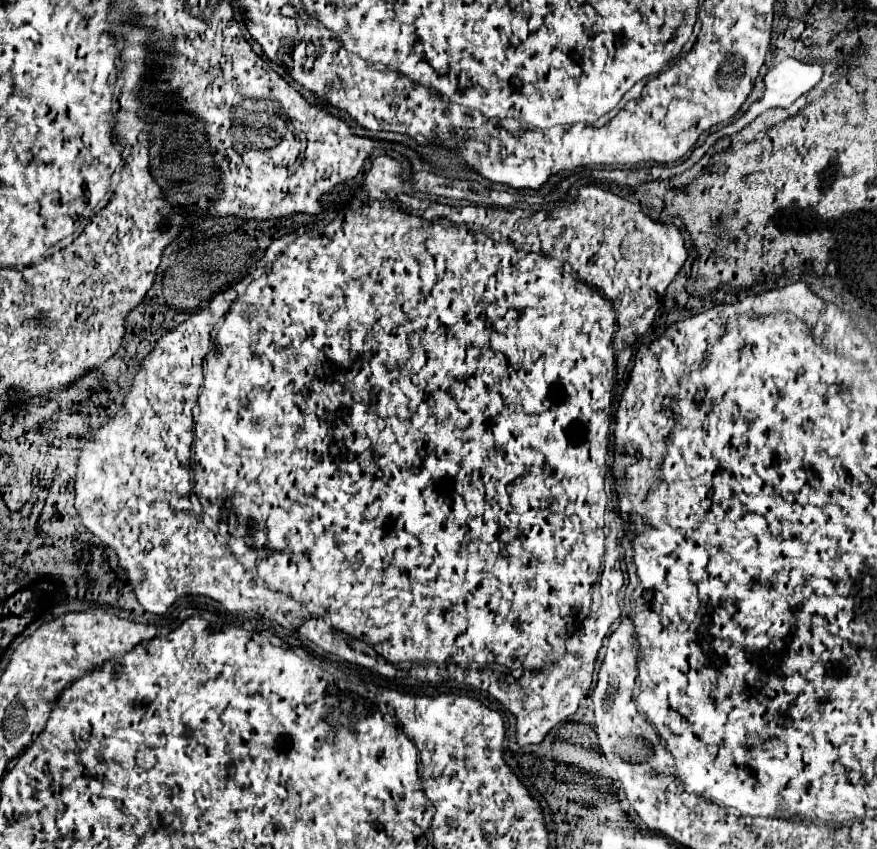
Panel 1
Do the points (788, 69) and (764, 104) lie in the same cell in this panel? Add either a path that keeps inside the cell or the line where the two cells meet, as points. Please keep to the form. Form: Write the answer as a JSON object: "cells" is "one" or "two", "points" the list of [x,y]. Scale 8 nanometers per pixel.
{"cells":"one","points":[[780,88]]}

